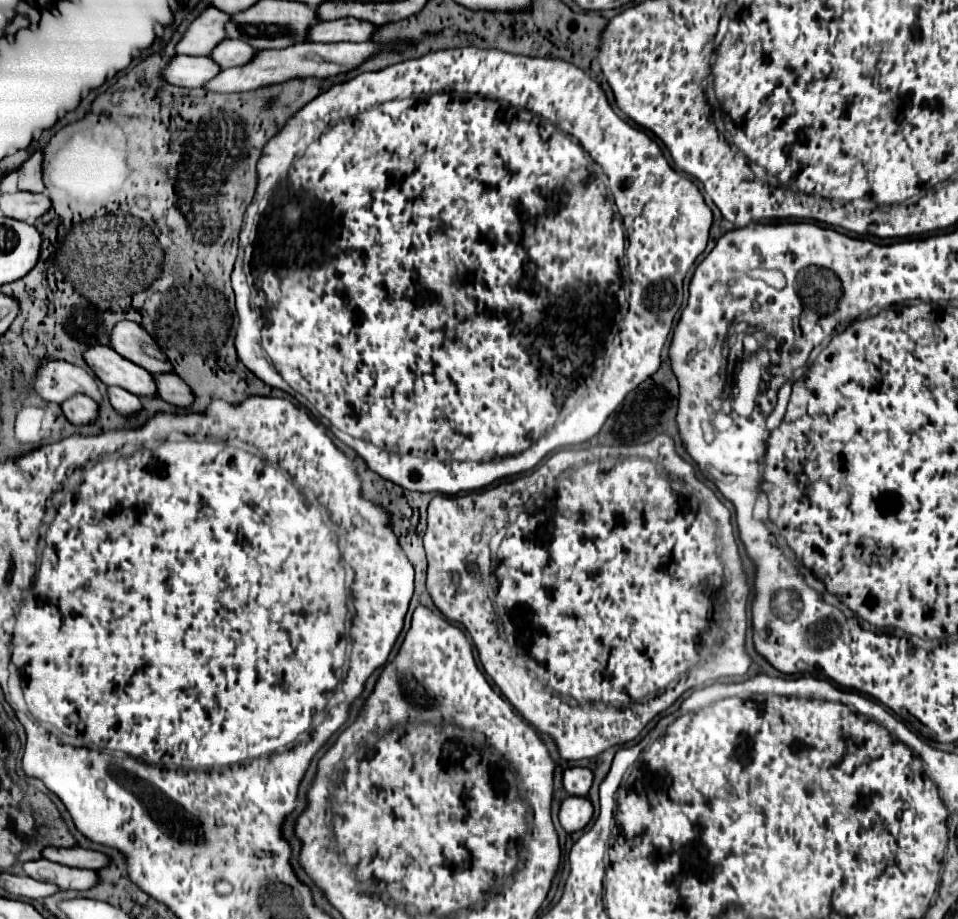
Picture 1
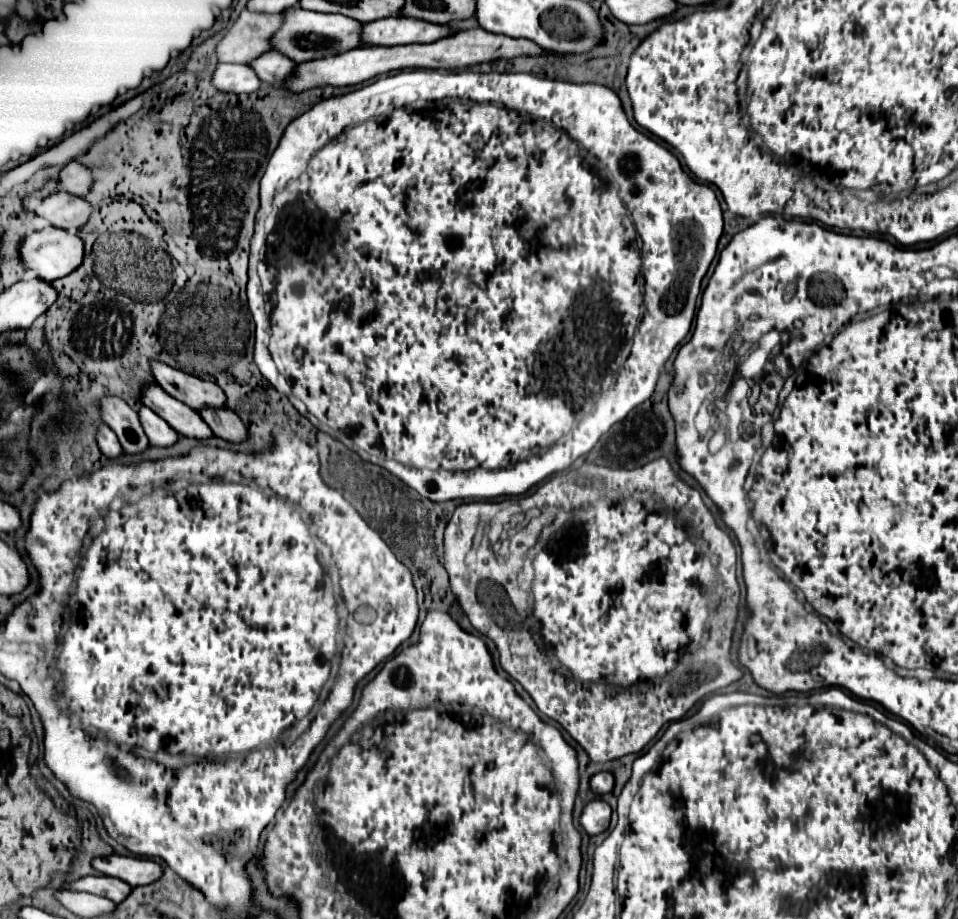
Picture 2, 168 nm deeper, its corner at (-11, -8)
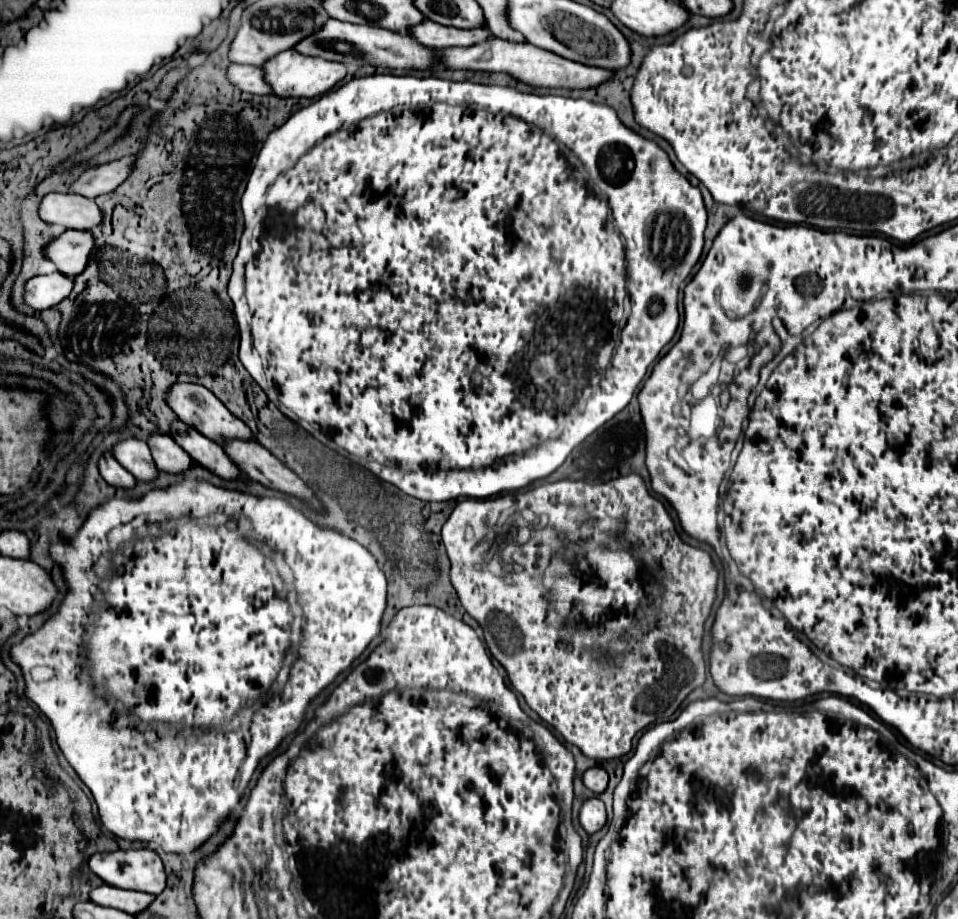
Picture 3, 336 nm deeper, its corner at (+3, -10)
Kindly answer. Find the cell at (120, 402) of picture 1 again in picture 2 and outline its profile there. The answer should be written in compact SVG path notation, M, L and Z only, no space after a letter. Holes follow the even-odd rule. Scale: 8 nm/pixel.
M142 406L138 414L140 414L142 428L144 428L146 436L150 438L152 446L170 448L170 446L174 446L178 442L178 432L166 420L162 420L158 414L154 414L150 408Z

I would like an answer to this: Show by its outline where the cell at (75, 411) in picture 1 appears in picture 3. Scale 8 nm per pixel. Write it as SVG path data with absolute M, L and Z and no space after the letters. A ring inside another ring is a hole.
M104 452L98 460L98 470L100 470L100 476L112 484L112 486L124 486L124 488L130 488L136 484L134 476L130 472L126 472L126 468L122 468L116 458L110 454L110 452Z

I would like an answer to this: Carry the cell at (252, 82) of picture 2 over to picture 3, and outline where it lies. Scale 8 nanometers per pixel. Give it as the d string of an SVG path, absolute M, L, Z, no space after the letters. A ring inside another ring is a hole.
M230 64L226 70L226 80L232 86L238 86L242 92L250 94L268 94L272 92L262 82L262 70L256 66L244 66L244 64Z

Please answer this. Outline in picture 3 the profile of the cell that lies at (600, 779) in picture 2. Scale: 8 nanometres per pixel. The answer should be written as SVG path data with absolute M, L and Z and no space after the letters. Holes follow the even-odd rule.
M598 766L586 770L584 776L582 776L582 780L584 780L584 786L586 786L588 790L596 792L596 794L604 792L606 786L608 786L608 774L606 774L602 768L598 768Z

